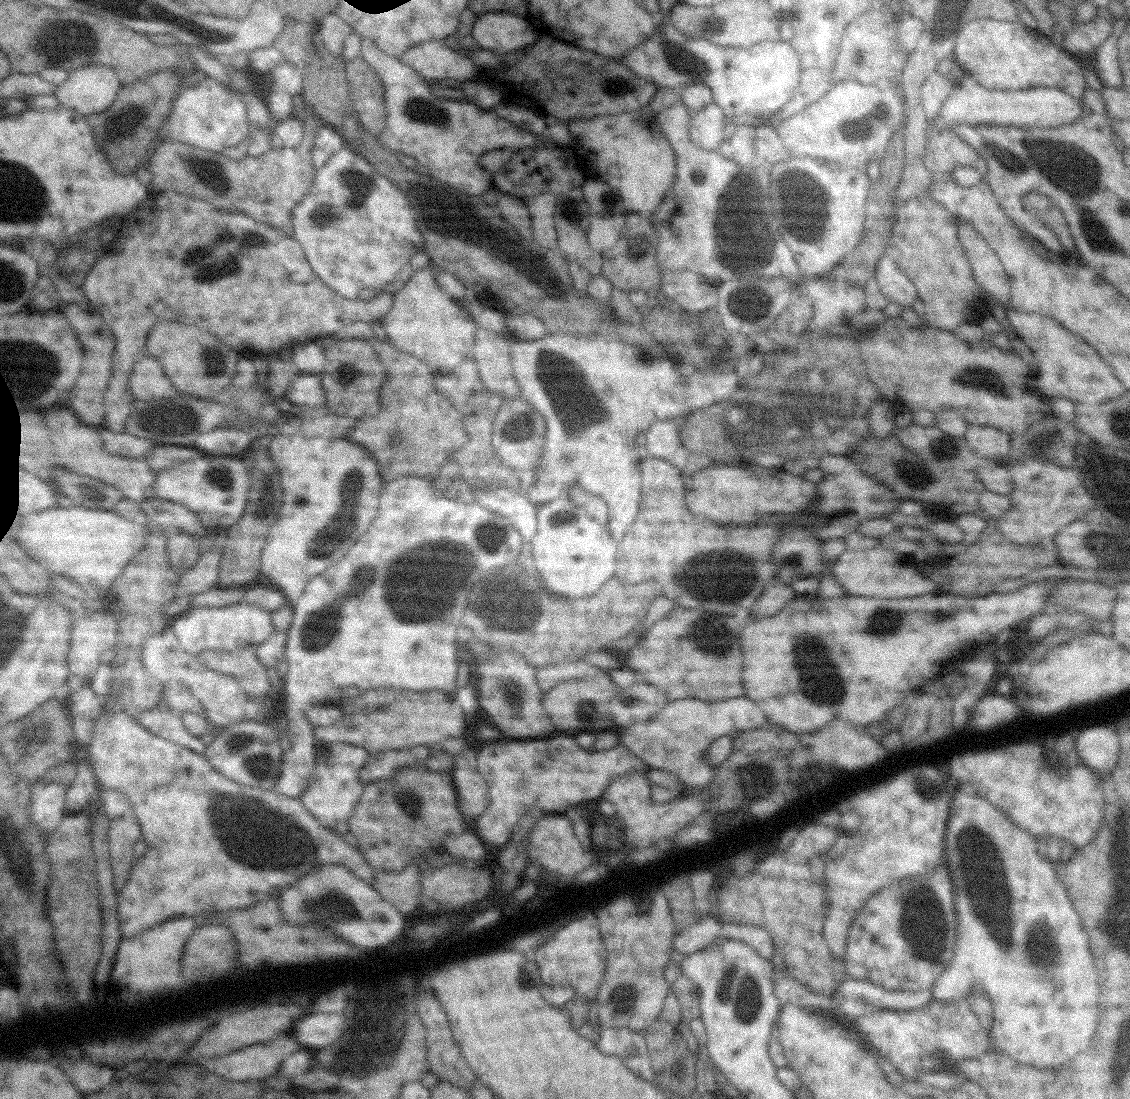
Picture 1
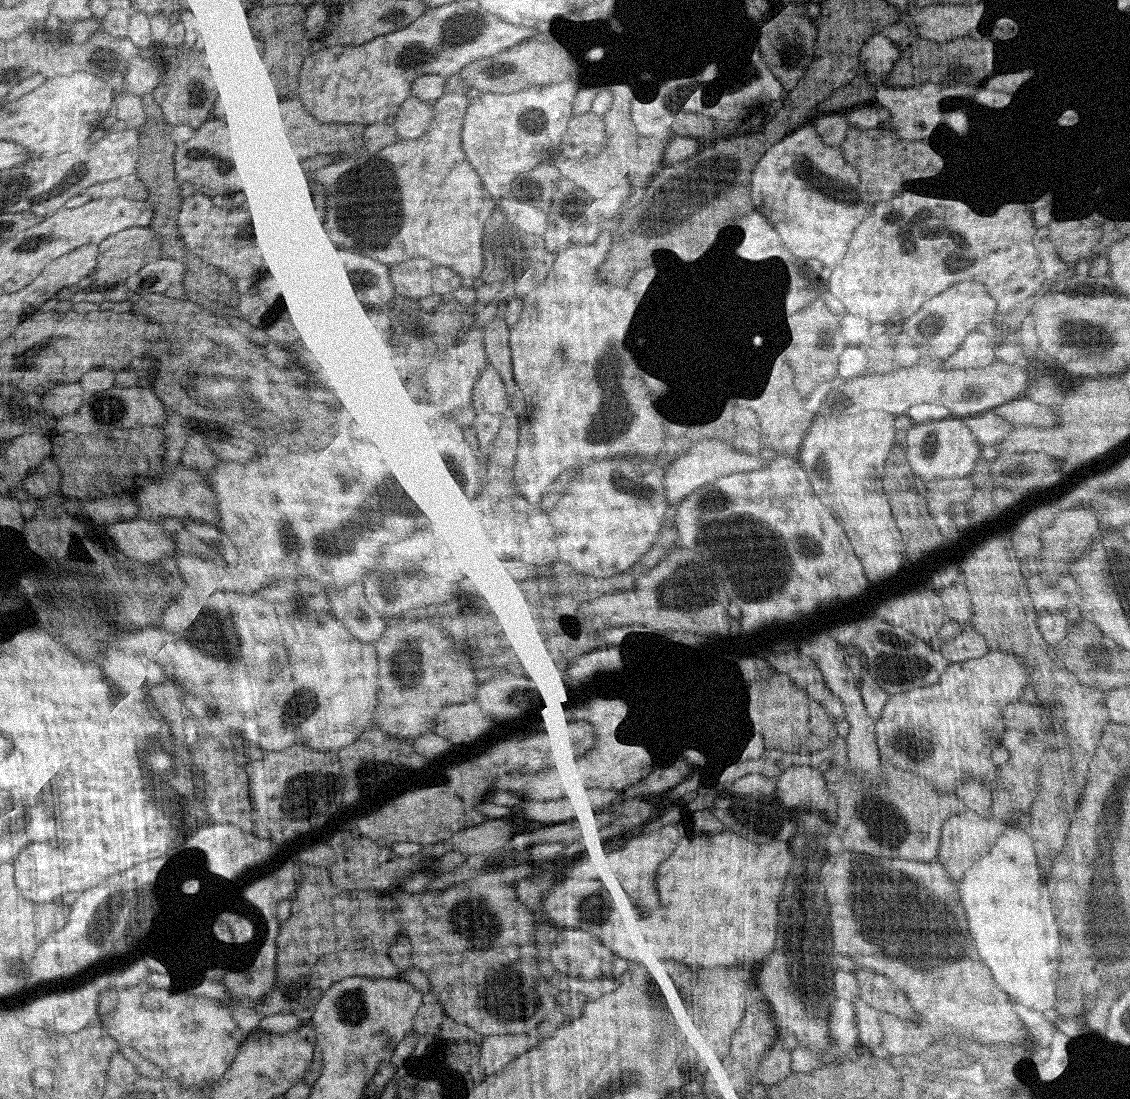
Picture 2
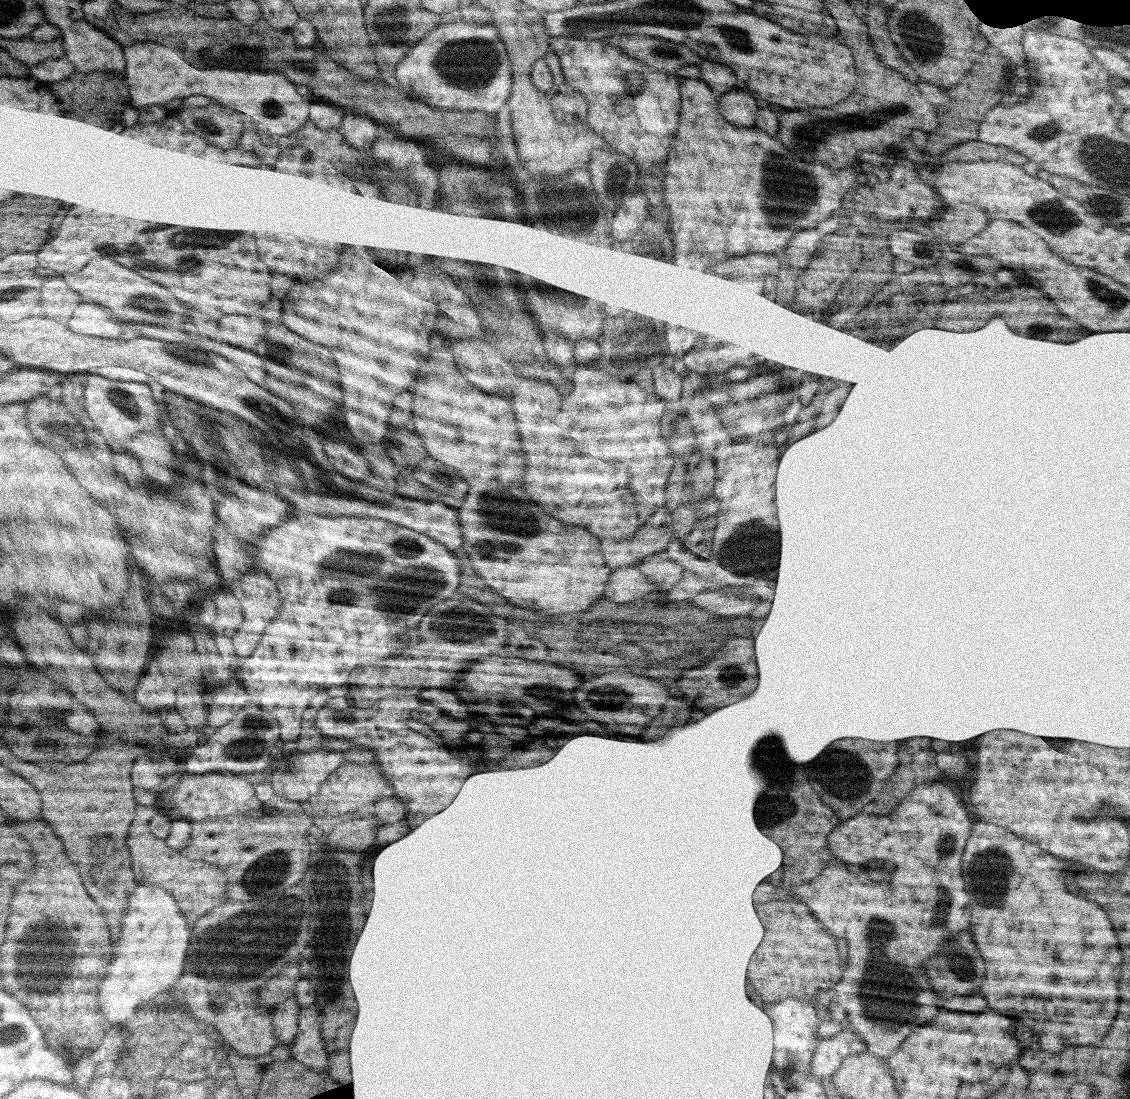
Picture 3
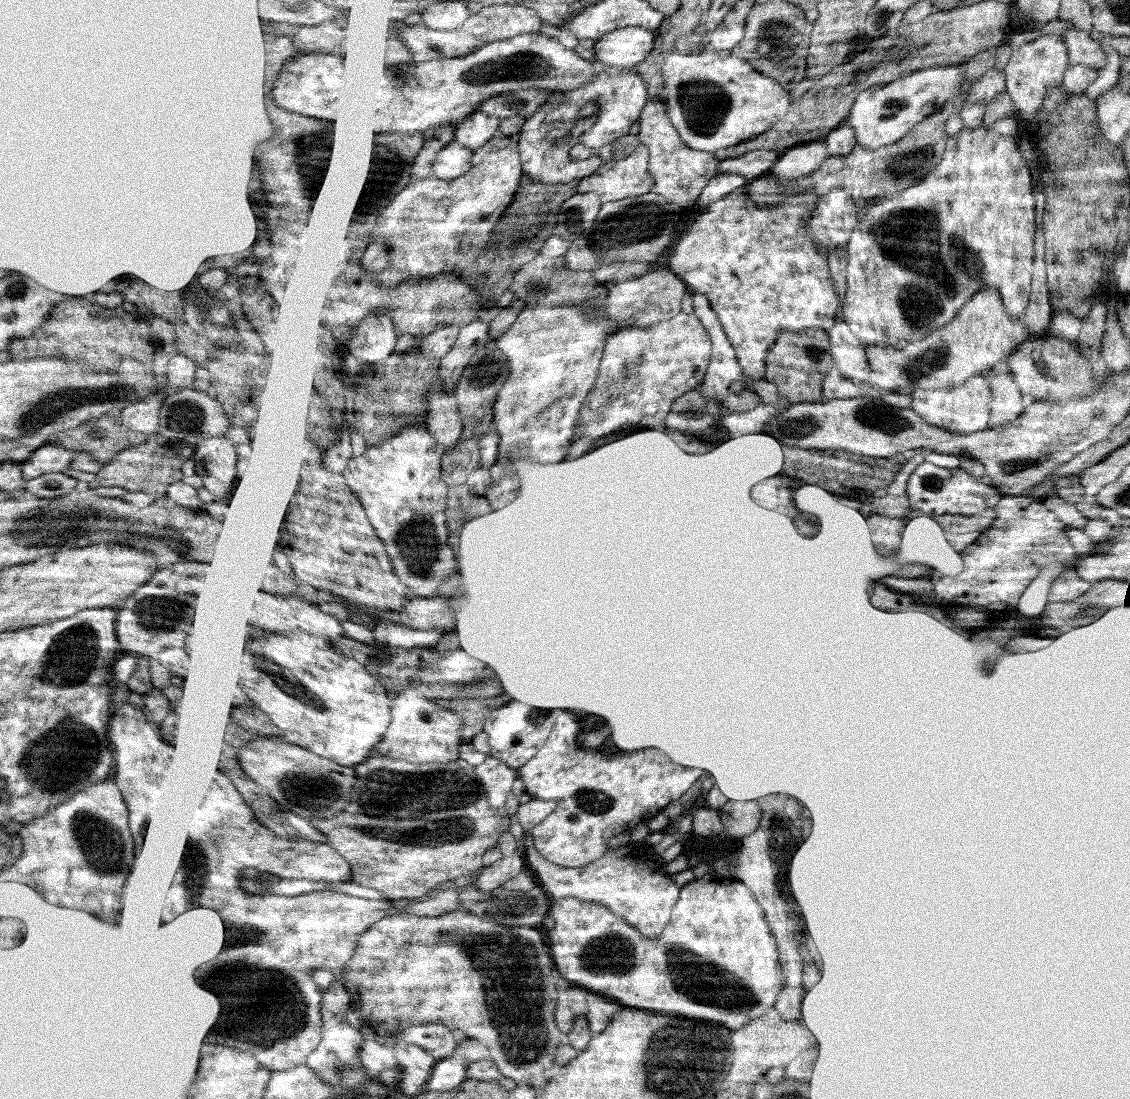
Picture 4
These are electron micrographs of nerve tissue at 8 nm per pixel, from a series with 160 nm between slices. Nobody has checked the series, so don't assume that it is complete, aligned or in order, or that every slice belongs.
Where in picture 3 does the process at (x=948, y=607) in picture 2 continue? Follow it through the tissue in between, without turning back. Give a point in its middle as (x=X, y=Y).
(x=153, y=690)

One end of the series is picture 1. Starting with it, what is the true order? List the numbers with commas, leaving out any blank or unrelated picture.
1, 2, 3, 4

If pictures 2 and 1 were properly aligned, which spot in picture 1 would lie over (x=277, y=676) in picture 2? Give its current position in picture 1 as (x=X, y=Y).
(x=852, y=659)

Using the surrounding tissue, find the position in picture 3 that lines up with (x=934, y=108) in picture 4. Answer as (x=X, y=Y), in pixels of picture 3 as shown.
(x=202, y=86)

